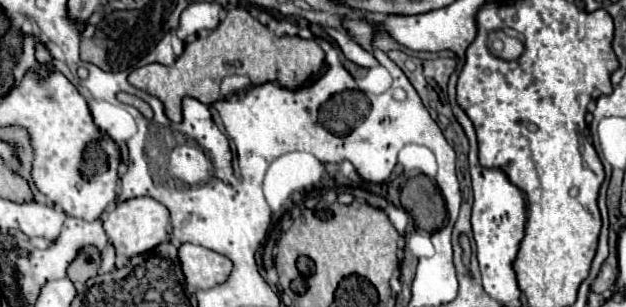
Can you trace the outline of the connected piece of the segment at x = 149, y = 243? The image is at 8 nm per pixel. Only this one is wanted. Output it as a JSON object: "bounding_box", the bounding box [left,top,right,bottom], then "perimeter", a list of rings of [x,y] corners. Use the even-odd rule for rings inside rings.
{"bounding_box":[102,197,168,257],"perimeter":[[[134,197],[134,199],[126,199],[122,203],[116,203],[112,209],[108,209],[102,215],[102,225],[104,225],[108,239],[116,247],[116,253],[132,257],[132,255],[152,251],[158,243],[162,243],[166,239],[168,209],[152,197]]]}

